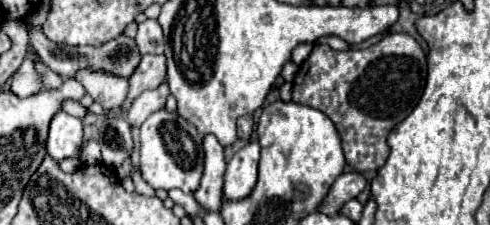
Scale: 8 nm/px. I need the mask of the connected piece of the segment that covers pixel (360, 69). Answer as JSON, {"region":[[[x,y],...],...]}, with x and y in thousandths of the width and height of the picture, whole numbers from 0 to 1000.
{"region":[[[796,151],[747,222],[690,231],[678,222],[669,196],[641,204],[637,240],[620,267],[600,347],[596,444],[661,498],[686,551],[698,613],[706,720],[722,756],[731,764],[776,756],[776,738],[784,738],[796,684],[788,613],[796,578],[849,480],[849,453],[865,409],[865,364],[869,364],[869,240],[857,213],[857,196],[833,151]]]}

